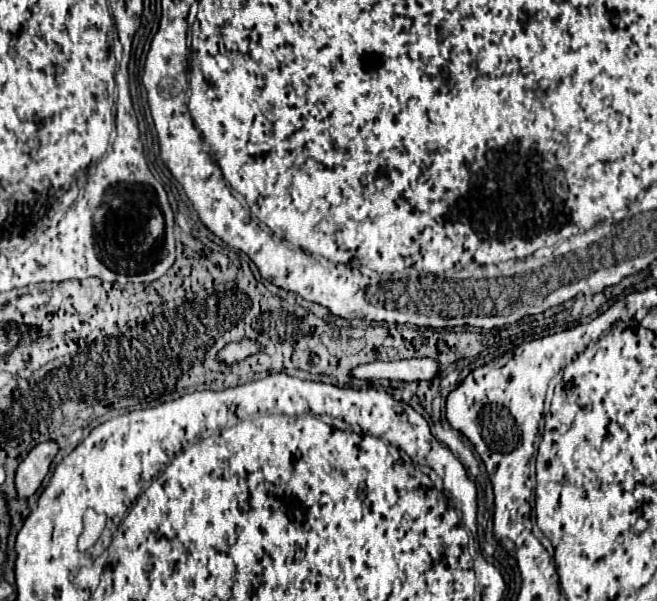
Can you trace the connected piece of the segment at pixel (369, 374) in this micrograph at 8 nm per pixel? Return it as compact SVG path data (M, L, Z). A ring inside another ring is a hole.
M404 359L404 361L374 361L354 367L350 377L354 379L392 379L392 381L432 381L440 375L440 363L436 359Z

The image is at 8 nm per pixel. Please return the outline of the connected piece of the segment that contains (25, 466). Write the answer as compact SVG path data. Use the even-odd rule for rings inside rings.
M50 439L36 445L28 453L28 457L20 463L16 471L16 489L20 497L30 497L36 493L36 489L42 485L44 477L48 475L50 463L58 455L58 451L60 451L60 445L54 439Z

